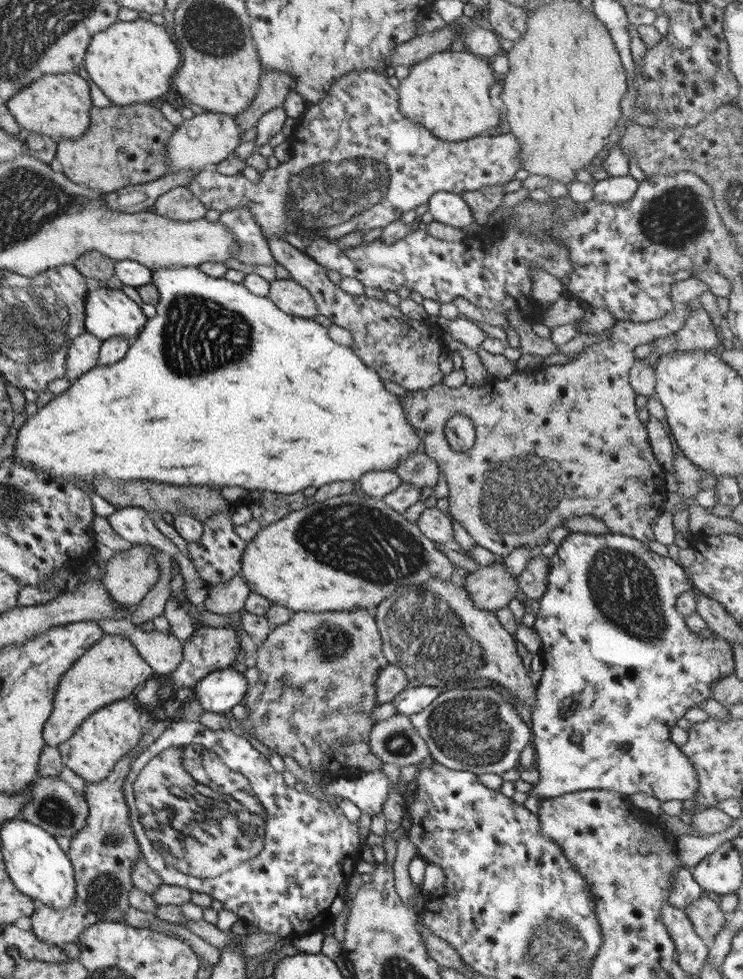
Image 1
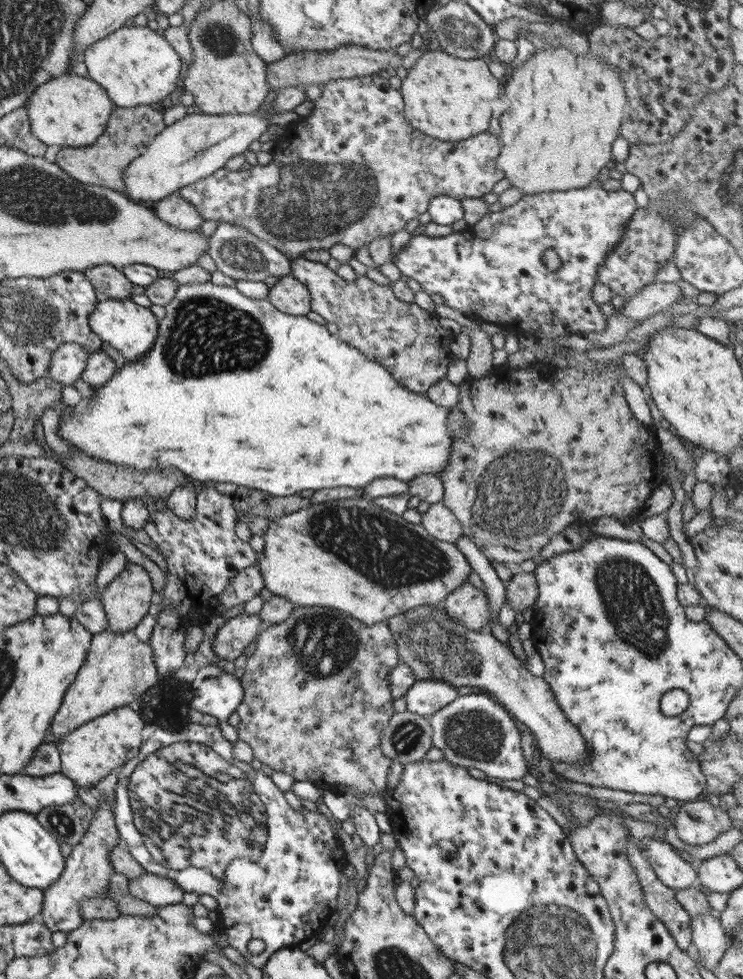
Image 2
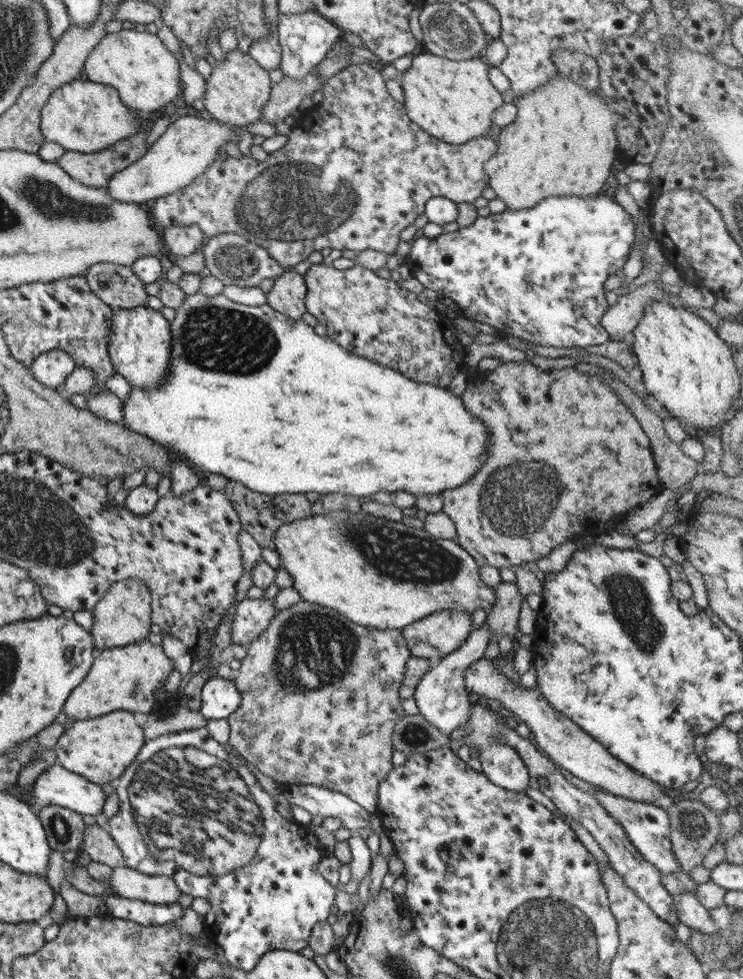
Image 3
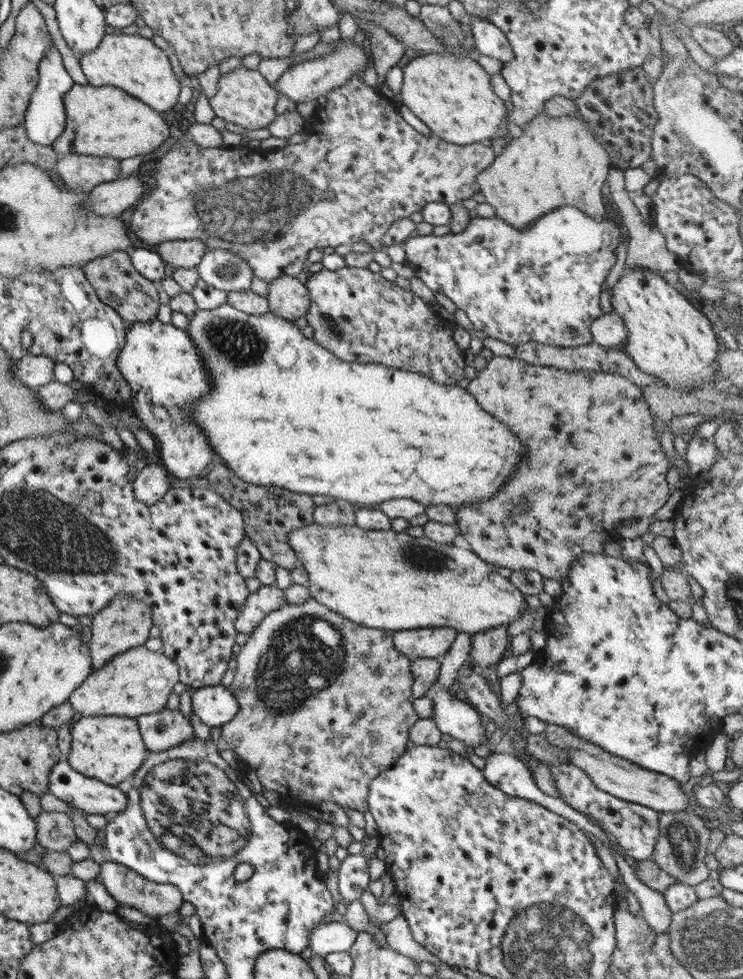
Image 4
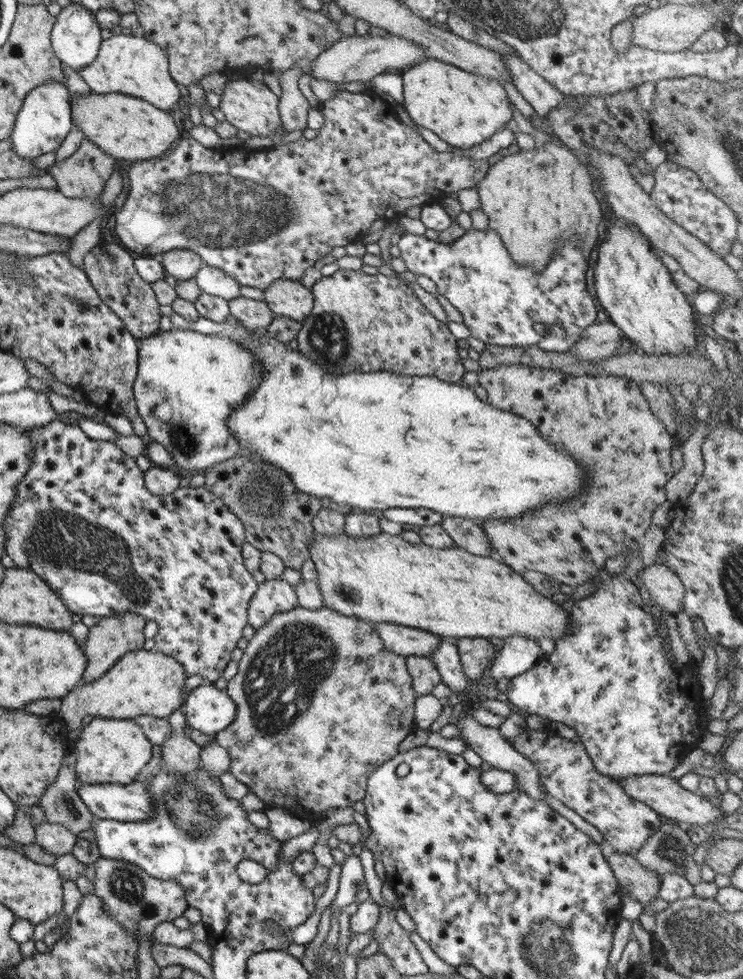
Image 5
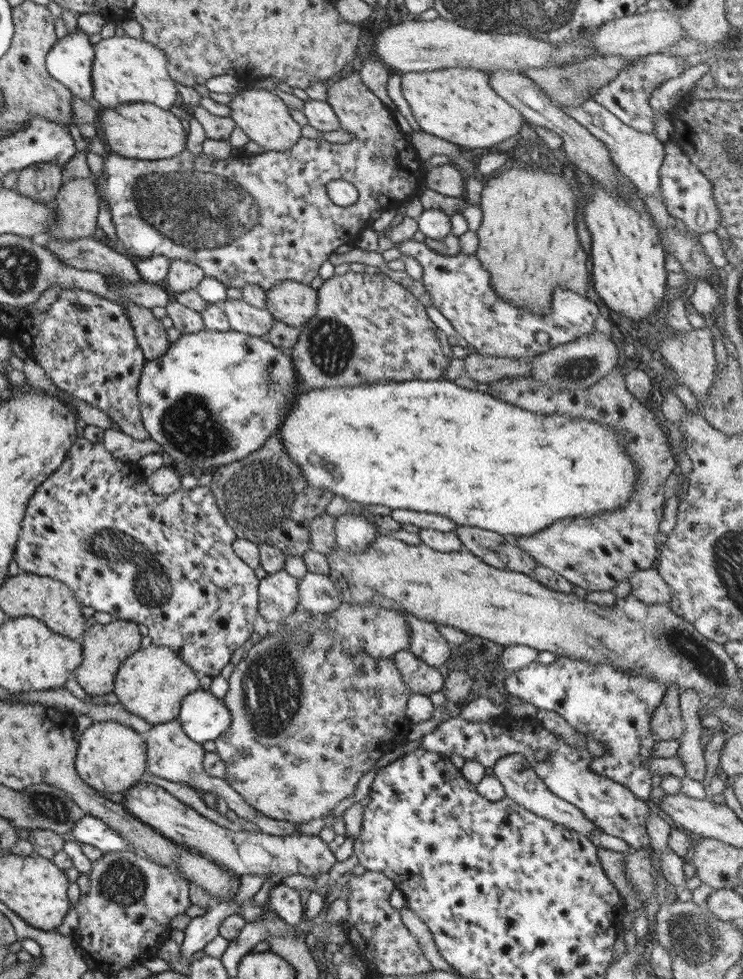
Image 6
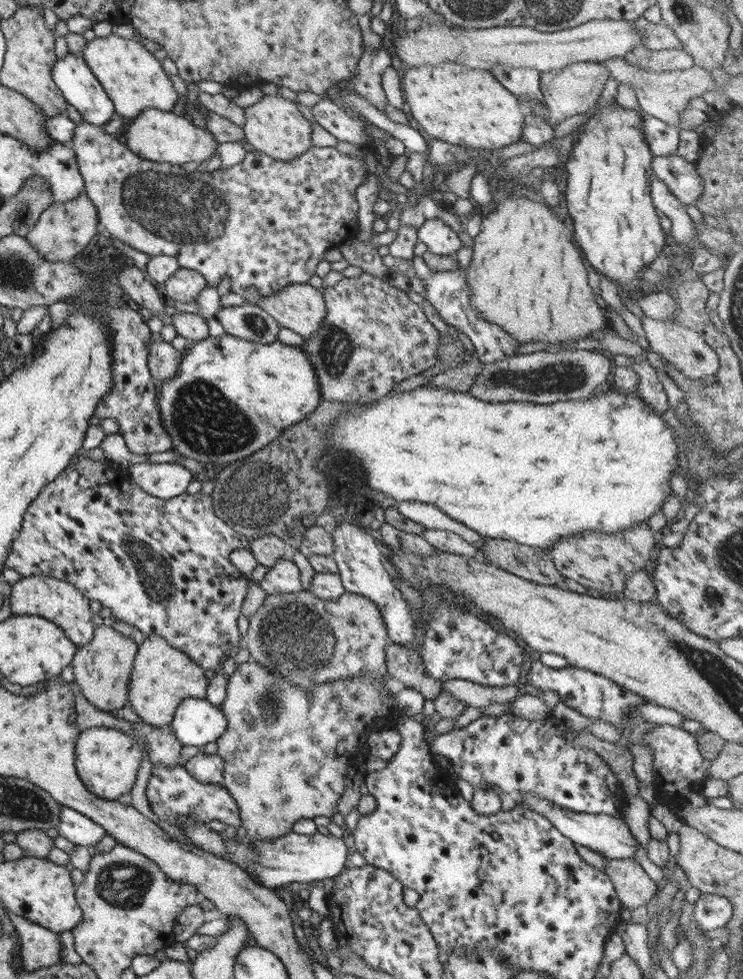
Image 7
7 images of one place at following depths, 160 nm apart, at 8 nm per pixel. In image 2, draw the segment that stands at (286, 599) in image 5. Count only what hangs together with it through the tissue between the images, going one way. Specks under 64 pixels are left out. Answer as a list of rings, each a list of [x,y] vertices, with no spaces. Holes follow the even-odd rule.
[[[238,614],[217,629],[210,642],[215,656],[226,661],[234,661],[242,654],[243,648],[255,640],[264,627],[258,615]]]

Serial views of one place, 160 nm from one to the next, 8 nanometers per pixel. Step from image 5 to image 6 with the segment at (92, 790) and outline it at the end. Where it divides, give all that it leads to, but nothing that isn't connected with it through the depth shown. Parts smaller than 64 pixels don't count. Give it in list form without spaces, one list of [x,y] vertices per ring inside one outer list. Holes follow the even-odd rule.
[[[138,781],[130,786],[120,804],[127,813],[131,813],[163,837],[175,843],[185,843],[197,852],[209,855],[213,858],[213,862],[225,865],[235,875],[258,874],[267,875],[268,878],[272,874],[278,876],[281,874],[281,878],[293,874],[315,876],[328,872],[336,862],[332,847],[323,843],[317,835],[289,834],[278,837],[260,831],[235,832],[225,829],[200,816],[193,808],[183,805],[163,788],[152,783]]]

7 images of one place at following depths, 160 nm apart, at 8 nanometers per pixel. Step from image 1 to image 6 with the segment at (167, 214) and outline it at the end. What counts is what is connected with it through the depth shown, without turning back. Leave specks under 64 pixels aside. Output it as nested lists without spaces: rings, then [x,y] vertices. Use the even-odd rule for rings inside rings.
[[[168,259],[168,271],[162,286],[173,295],[195,289],[203,277],[203,271],[193,263],[181,259]]]

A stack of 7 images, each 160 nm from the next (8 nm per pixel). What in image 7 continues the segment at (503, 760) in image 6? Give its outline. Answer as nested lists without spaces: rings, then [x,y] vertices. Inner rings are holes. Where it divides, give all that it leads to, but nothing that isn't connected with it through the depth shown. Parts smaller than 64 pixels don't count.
[[[527,795],[524,806],[543,816],[561,834],[565,835],[574,844],[586,846],[606,859],[633,859],[635,851],[641,846],[629,832],[625,820],[615,819],[605,814],[581,814],[581,812],[567,812],[566,808],[554,807],[548,800],[537,795]]]

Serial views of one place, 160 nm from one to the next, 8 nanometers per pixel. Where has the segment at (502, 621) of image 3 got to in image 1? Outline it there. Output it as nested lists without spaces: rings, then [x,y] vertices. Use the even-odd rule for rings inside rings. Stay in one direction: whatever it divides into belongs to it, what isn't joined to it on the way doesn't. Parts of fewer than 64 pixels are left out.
[[[534,557],[517,576],[519,596],[523,600],[539,601],[546,589],[549,558]]]

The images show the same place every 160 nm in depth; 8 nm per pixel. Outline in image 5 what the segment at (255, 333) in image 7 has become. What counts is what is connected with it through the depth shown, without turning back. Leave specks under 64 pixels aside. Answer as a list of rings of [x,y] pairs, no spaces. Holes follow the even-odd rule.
[[[240,296],[228,300],[228,311],[230,316],[237,319],[239,325],[247,330],[266,328],[275,316],[265,301]]]

